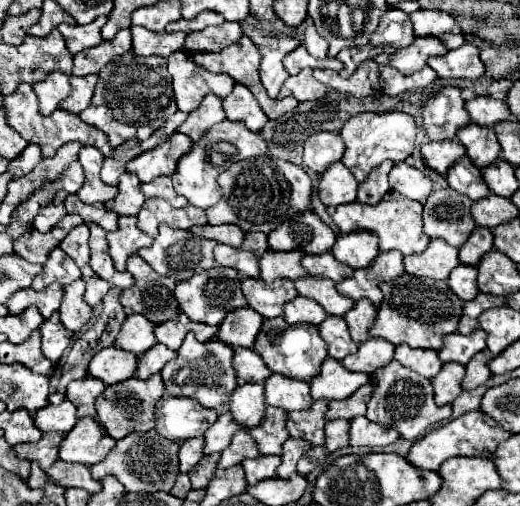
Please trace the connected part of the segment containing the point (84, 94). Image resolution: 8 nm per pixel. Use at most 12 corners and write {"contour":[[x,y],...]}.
{"contour":[[70,75],[72,91],[60,107],[84,111],[98,75]]}

